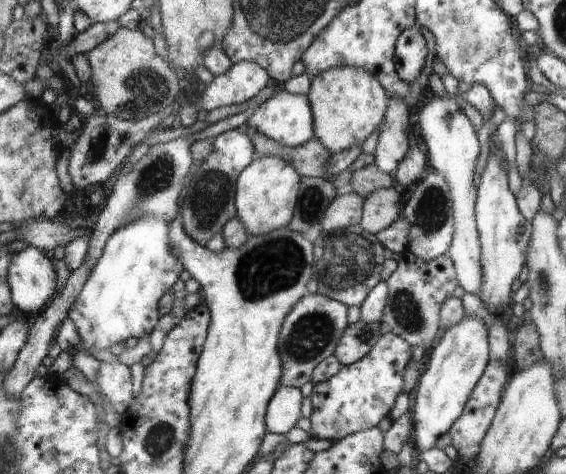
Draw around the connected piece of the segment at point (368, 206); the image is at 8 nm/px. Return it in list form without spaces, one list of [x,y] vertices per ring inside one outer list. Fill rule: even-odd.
[[[398,187],[377,190],[365,199],[362,221],[357,228],[371,238],[399,219],[401,206]]]

